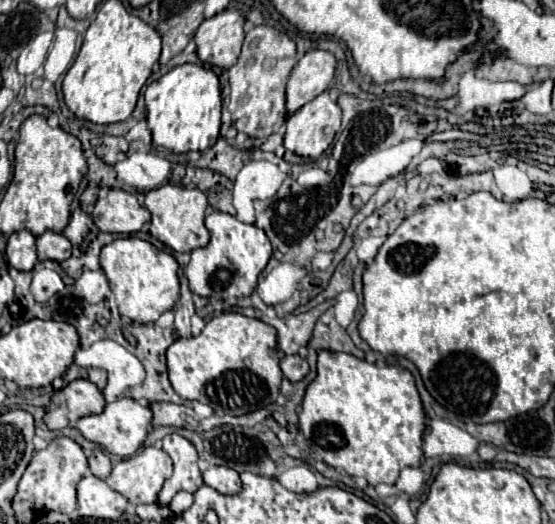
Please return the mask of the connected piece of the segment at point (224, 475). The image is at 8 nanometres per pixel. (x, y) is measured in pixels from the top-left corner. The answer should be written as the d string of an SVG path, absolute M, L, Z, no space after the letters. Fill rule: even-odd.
M210 466L208 470L202 472L202 478L204 478L204 484L218 490L220 494L238 494L242 488L238 472L226 466Z

